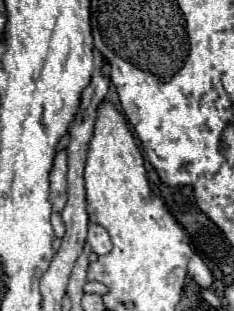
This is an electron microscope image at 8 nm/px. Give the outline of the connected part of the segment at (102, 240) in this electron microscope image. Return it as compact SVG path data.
M88 223L88 243L96 255L106 255L112 247L108 231L98 223Z

